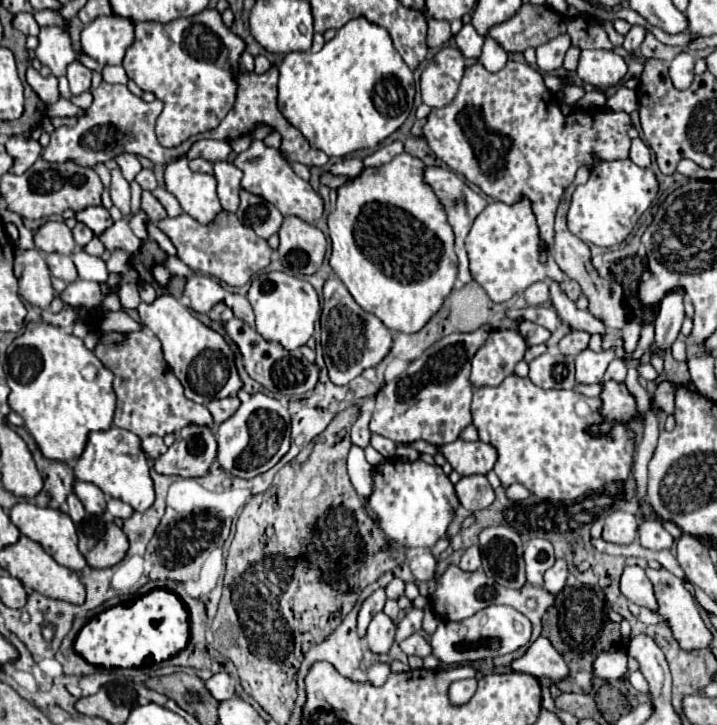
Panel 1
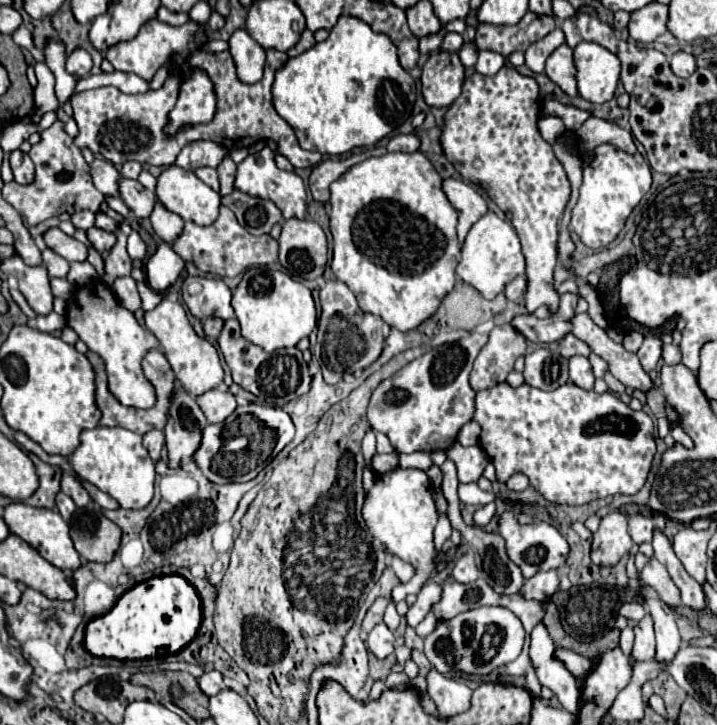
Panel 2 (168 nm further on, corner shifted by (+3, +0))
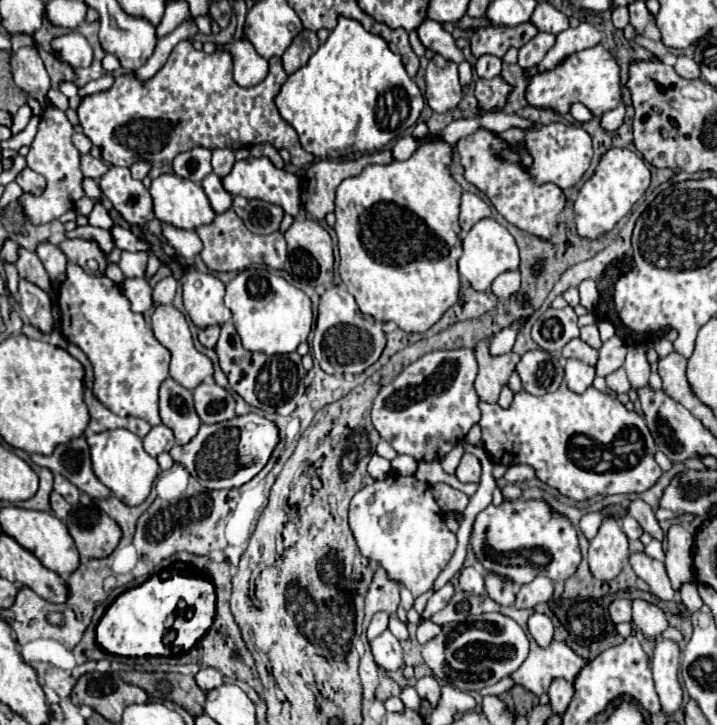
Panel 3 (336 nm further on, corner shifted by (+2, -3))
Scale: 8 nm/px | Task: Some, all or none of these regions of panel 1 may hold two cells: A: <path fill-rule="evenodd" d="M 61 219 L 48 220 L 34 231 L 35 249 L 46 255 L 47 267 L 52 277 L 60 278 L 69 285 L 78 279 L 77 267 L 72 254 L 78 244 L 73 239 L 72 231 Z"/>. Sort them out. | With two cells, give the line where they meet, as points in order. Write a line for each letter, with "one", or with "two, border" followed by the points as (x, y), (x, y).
A: two, border (45, 254), (57, 251), (71, 255)

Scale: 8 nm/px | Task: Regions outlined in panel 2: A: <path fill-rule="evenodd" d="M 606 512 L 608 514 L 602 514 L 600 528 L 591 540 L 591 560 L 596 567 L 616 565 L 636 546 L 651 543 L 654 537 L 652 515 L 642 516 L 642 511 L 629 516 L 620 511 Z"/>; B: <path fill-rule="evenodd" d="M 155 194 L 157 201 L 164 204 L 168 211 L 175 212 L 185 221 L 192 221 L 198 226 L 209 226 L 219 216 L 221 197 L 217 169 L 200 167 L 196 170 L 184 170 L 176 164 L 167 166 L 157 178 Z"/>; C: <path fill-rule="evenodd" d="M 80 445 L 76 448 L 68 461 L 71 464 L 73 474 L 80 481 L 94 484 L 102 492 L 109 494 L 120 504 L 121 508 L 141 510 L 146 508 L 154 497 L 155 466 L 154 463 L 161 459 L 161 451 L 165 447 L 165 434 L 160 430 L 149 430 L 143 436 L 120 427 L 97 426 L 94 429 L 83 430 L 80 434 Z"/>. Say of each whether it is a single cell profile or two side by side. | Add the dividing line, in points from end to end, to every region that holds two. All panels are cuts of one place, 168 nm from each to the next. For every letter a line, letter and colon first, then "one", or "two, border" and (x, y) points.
A: two, border (628, 516), (627, 531), (631, 542), (635, 546)
B: two, border (192, 171), (209, 186), (218, 191)
C: two, border (143, 436), (142, 445), (154, 462)

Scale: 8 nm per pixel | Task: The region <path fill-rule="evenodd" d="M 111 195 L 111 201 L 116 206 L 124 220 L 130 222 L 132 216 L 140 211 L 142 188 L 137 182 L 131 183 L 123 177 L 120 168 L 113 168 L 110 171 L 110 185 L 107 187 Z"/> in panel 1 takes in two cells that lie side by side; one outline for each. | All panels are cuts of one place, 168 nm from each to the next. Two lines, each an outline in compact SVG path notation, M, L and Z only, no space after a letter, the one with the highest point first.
M113 168L110 171L110 185L107 189L111 195L112 204L120 210L123 217L127 217L130 214L132 192L130 182L123 177L120 168Z
M132 181L130 183L130 188L132 192L130 214L127 215L127 217L124 217L124 220L127 222L130 222L132 220L132 216L134 216L136 212L140 211L142 193L142 188L139 186L139 184L137 184L137 182Z

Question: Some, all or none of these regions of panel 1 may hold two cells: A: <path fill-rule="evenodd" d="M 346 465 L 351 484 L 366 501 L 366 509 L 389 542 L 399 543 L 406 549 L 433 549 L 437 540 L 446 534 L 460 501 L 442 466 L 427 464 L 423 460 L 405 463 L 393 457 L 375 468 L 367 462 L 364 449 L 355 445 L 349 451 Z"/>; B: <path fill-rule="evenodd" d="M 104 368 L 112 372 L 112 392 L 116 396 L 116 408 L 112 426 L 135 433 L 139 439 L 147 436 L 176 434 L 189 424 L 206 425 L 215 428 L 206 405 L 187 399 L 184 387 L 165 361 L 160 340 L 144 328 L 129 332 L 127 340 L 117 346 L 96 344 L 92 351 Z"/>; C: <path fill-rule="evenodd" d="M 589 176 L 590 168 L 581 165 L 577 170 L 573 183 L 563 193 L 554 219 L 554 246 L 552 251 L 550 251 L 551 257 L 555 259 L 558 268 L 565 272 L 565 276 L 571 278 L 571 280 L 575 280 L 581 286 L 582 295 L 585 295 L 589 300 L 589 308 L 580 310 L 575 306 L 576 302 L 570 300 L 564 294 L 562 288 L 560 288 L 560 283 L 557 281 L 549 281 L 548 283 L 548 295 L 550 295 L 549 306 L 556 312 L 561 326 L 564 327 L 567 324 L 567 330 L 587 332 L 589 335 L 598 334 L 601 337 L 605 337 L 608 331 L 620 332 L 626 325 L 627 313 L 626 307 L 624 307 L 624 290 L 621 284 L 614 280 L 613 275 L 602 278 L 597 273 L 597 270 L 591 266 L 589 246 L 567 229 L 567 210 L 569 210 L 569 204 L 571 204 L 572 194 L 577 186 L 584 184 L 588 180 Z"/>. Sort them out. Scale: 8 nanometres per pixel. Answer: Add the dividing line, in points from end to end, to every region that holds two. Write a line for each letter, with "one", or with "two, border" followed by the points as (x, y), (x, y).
A: two, border (375, 468), (373, 491), (368, 501)
B: one
C: two, border (587, 309), (599, 319), (608, 330)

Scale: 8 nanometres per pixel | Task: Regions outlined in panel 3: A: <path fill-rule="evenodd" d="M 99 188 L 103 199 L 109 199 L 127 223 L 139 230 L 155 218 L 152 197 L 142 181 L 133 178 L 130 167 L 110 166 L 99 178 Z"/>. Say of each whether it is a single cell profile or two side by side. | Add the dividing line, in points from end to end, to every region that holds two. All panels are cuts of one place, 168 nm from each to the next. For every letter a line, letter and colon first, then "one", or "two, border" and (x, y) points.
A: one

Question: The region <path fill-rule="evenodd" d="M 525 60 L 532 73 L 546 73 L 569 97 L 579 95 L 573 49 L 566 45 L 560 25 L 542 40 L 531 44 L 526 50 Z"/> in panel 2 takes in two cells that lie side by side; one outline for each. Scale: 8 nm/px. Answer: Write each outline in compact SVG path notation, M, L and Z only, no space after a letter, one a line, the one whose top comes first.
M559 25L548 36L528 47L525 53L526 66L532 70L532 73L545 73L546 60L564 44L566 44L565 35Z
M564 44L557 48L546 60L545 73L552 82L569 96L577 97L576 66L573 49Z

